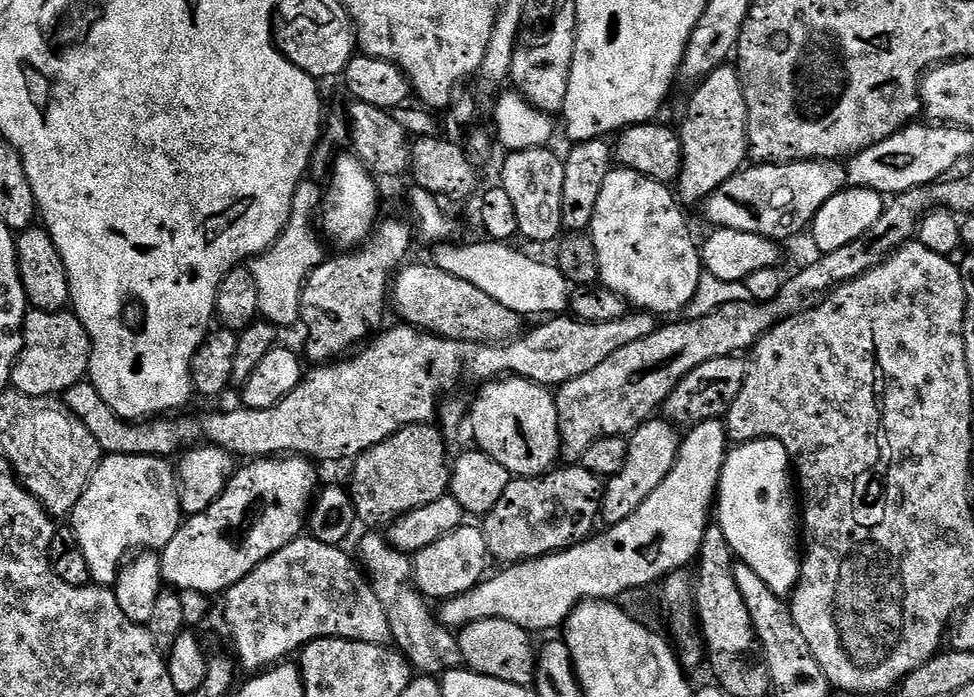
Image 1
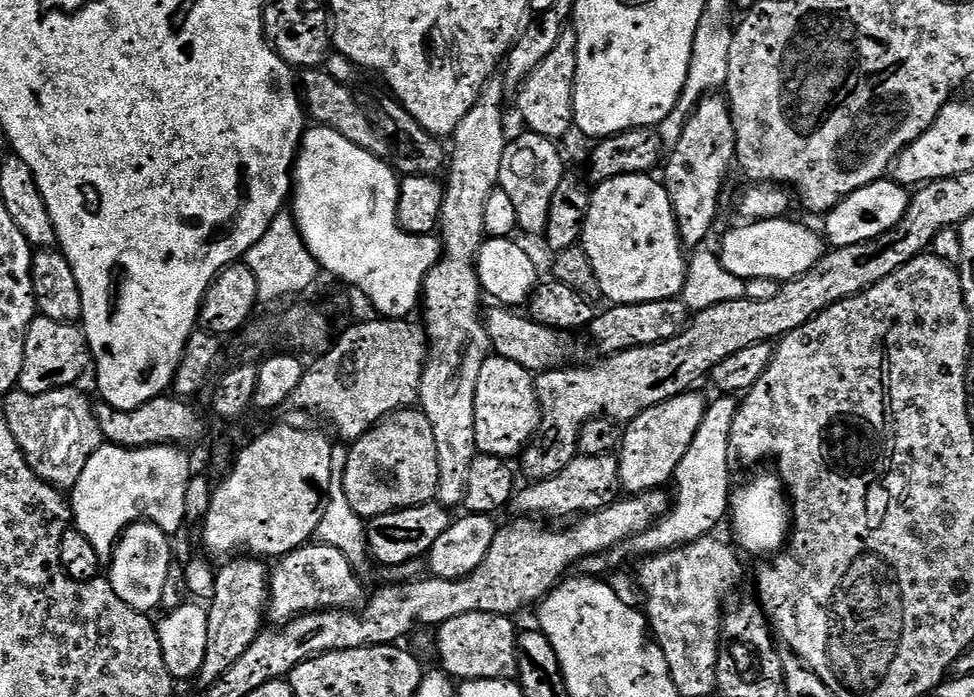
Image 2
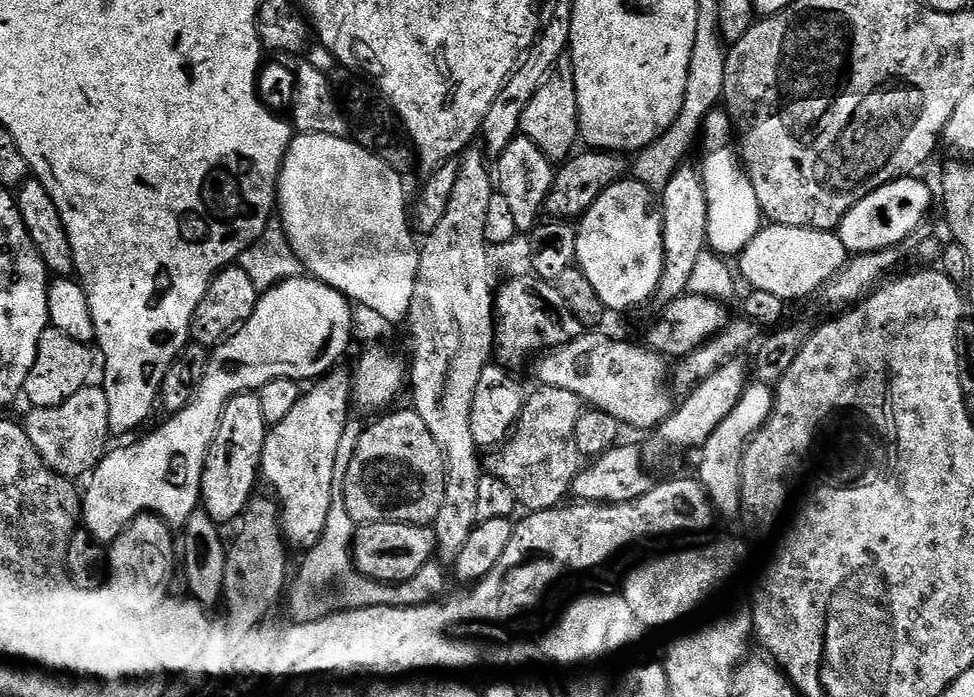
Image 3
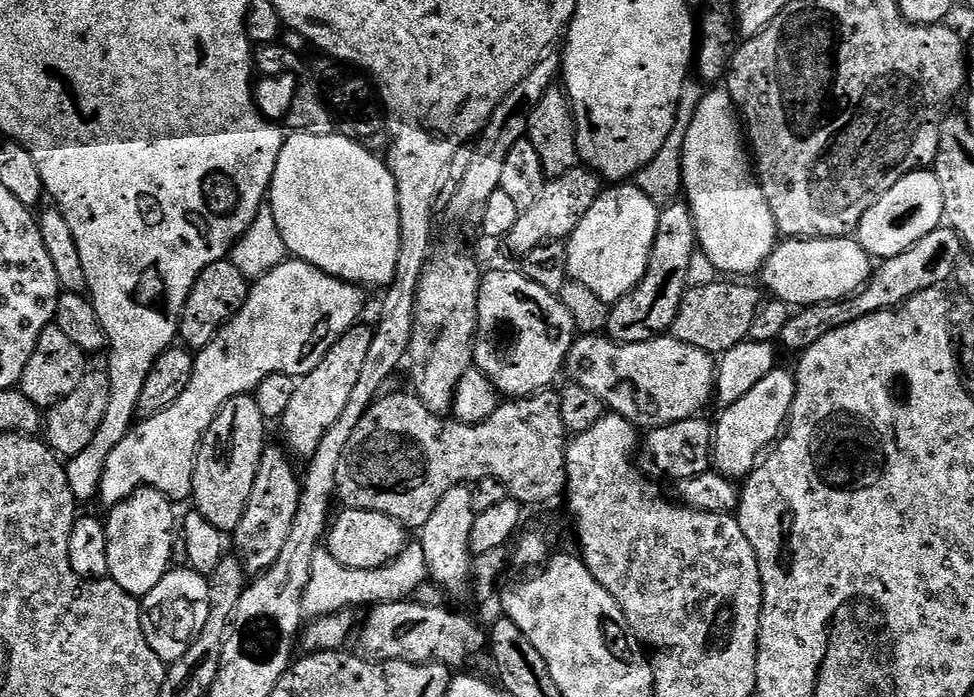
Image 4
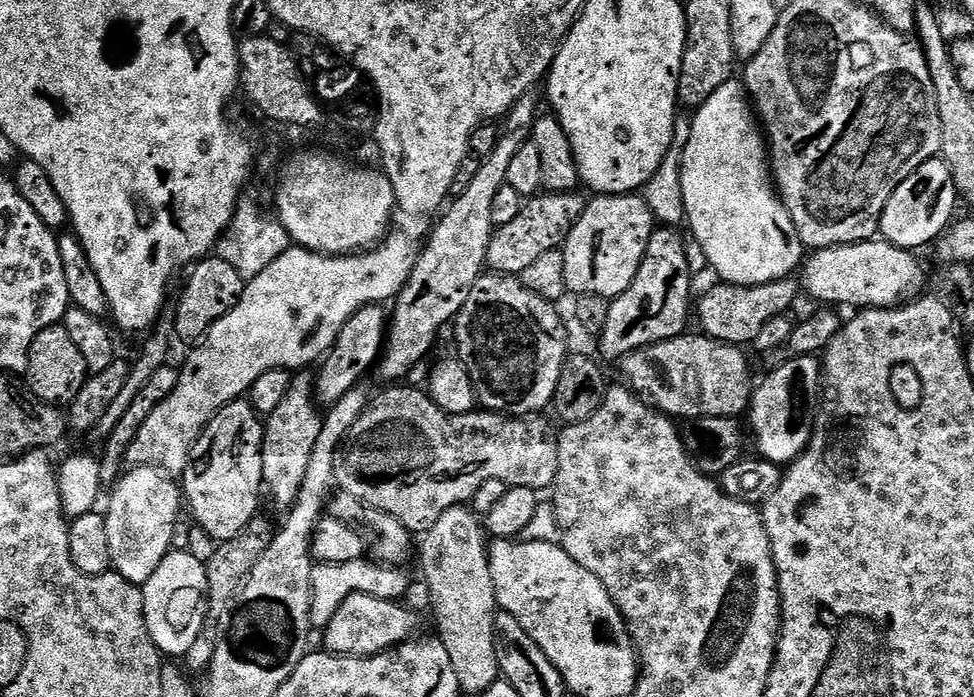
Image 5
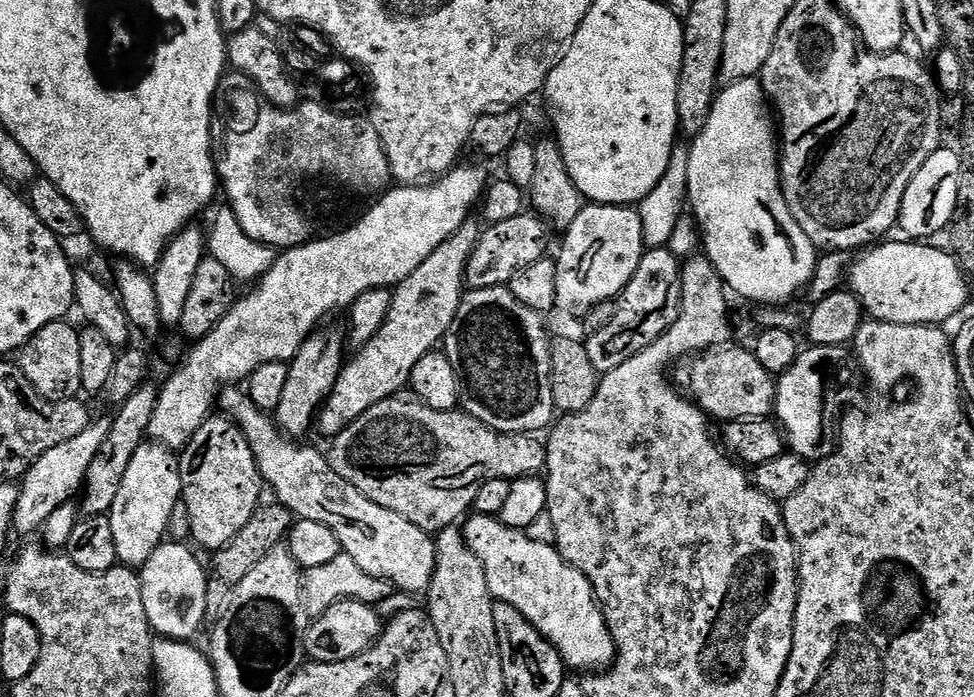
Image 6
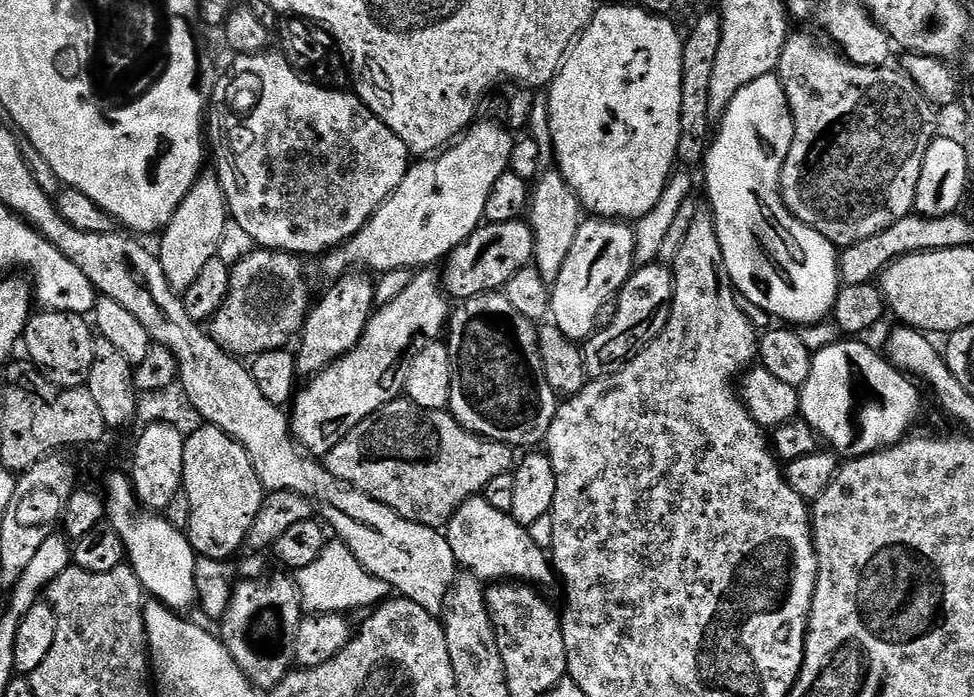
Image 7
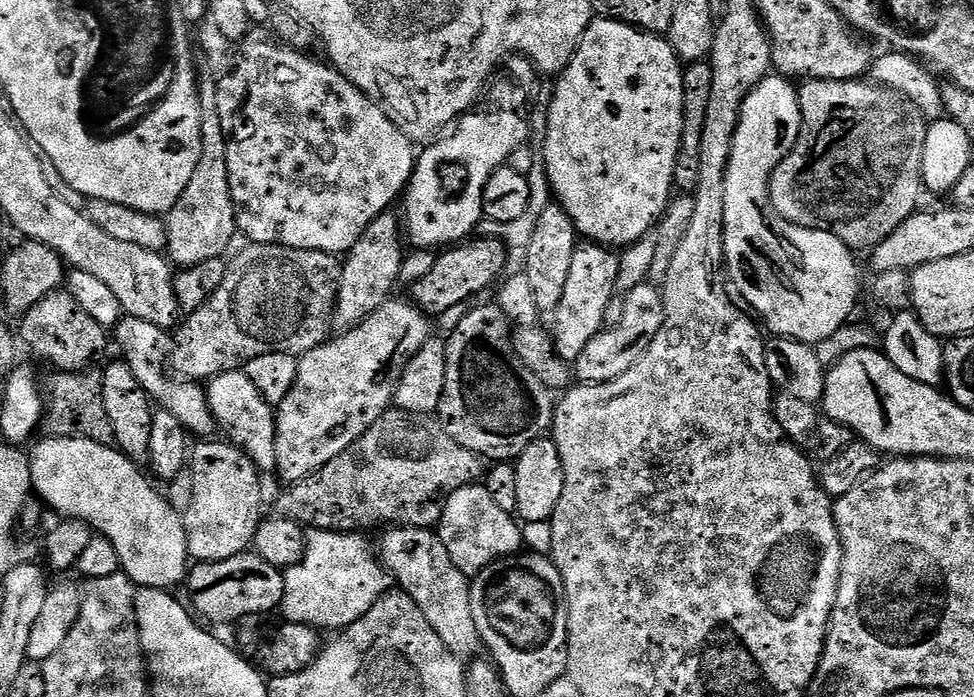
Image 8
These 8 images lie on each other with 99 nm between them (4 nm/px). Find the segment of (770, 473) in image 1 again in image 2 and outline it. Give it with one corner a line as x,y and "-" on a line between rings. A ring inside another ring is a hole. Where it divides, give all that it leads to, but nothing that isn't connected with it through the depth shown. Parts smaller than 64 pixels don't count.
779,475
756,476
749,484
733,491
730,496
730,521
736,531
736,540
748,552
760,558
768,558
785,547
792,527
790,501
786,495
784,481

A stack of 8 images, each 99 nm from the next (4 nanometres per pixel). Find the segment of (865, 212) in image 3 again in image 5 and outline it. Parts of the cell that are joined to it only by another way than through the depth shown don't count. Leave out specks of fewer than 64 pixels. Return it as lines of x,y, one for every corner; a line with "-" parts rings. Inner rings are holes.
940,158
927,160
902,182
902,186
898,186
898,190
894,190
894,194
890,194
886,210
882,210
879,235
896,248
917,250
923,244
931,245
953,223
957,215
956,204
958,193
948,165

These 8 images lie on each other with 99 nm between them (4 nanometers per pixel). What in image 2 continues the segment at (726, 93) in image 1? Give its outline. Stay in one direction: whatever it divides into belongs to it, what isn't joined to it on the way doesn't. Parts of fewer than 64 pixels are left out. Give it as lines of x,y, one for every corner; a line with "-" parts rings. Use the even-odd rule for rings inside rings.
710,95
694,110
686,130
682,130
682,138
678,138
678,142
667,153
662,168
662,183
670,194
680,231
680,243
685,249
699,249
703,245
700,243
711,234
716,215
720,212
719,196
724,188
724,179
735,164
736,131
732,112
723,95

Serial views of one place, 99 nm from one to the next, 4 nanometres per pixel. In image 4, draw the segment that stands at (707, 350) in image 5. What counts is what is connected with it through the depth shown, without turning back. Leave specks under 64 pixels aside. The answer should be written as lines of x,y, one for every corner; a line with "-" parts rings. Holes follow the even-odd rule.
584,334
568,351
566,376
569,376
567,379
571,383
593,392
600,399
601,405
608,407
609,404
612,407
609,409
615,415
626,417
631,424
641,429
651,430
703,413
703,408
714,400
716,366
717,361
713,353
698,350
698,346
690,346
671,334
656,336
652,340
637,344
620,344
616,340
608,339
604,334

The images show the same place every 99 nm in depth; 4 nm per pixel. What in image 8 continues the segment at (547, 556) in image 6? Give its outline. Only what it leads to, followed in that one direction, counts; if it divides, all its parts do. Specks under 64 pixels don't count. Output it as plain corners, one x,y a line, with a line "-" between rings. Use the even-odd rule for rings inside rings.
475,483
448,495
440,515
438,535
450,558
454,558
454,566
458,566
464,576
471,578
500,557
521,551
519,527
521,525
514,519
513,513
499,508
487,490

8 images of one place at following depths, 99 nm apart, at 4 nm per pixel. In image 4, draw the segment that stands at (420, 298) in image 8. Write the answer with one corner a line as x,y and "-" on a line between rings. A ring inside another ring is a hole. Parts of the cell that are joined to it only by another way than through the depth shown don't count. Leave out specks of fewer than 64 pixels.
587,166
574,167
564,176
549,179
538,202
523,209
518,222
514,222
514,230
510,230
506,238
509,250
516,255
516,258
523,258
526,254
530,254
530,250
536,250
543,244
567,241
578,226
578,222
586,218
586,210
594,206
601,191
601,177

